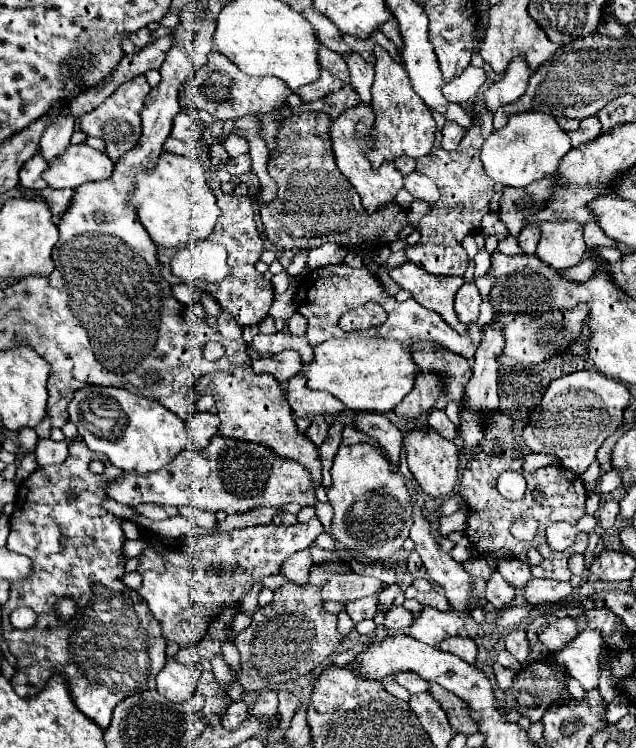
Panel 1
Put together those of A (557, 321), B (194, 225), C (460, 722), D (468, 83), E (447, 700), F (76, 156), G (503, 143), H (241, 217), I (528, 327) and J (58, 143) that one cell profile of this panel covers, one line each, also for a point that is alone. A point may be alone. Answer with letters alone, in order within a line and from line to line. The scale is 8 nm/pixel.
A I
B
C E
D
F
G
H
J

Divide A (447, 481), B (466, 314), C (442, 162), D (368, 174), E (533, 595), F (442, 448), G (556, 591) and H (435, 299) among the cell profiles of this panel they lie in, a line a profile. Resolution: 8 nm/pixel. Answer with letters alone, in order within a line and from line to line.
A F
B
C
D
E G
H

